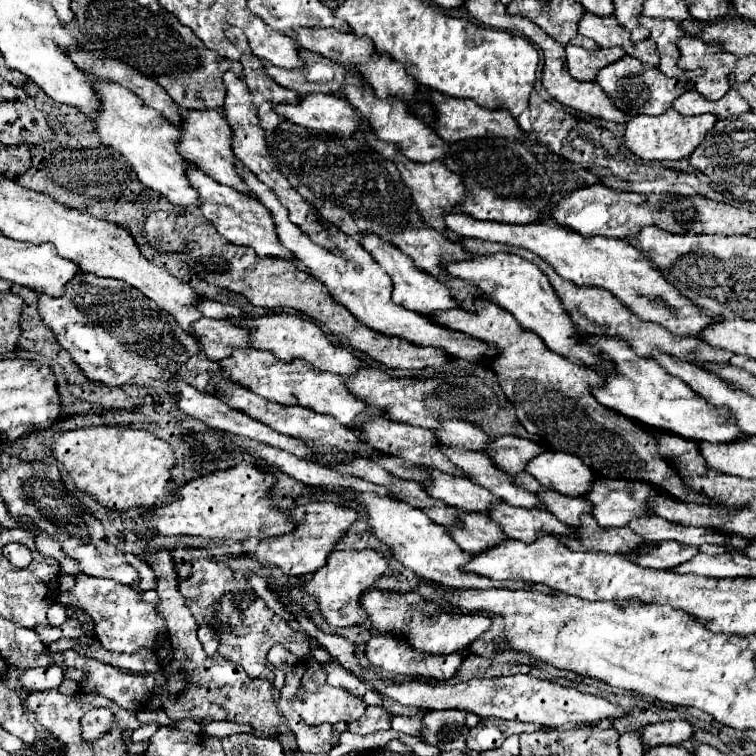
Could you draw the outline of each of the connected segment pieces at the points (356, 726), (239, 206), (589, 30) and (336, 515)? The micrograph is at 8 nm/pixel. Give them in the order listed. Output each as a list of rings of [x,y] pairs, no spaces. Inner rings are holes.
[[[368,707],[360,719],[348,723],[348,729],[358,735],[368,735],[372,731],[390,729],[390,717],[392,715],[382,707]]]
[[[194,163],[186,165],[186,177],[188,177],[190,185],[200,195],[200,205],[198,207],[200,207],[202,215],[208,221],[212,221],[212,225],[218,229],[218,233],[226,241],[230,241],[234,245],[252,247],[260,257],[268,255],[268,257],[286,257],[286,259],[292,259],[292,255],[286,251],[286,247],[280,245],[276,229],[274,229],[274,223],[272,223],[272,217],[270,217],[270,213],[266,211],[266,207],[258,199],[254,199],[254,197],[250,197],[246,193],[240,193],[240,191],[236,191],[232,187],[226,187],[226,185],[222,185],[218,181],[214,181],[208,173],[204,173]]]
[[[584,13],[582,19],[578,21],[578,33],[594,39],[600,47],[612,47],[618,45],[622,49],[628,49],[632,45],[630,41],[630,31],[622,29],[614,17],[600,17],[600,15],[590,15]]]
[[[310,501],[306,505],[300,505],[300,507],[292,509],[290,517],[296,525],[294,531],[290,531],[286,535],[280,535],[280,537],[268,537],[268,539],[256,543],[254,551],[246,551],[244,557],[254,559],[258,563],[274,565],[284,575],[290,575],[290,577],[302,577],[302,575],[314,573],[316,569],[320,569],[326,563],[326,557],[332,553],[334,543],[348,531],[348,527],[358,517],[358,513],[354,509],[334,505],[334,503],[328,503],[328,501],[326,503]]]

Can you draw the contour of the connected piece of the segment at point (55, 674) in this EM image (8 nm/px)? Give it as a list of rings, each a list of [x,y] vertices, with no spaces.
[[[58,665],[32,667],[18,677],[18,683],[24,691],[42,691],[42,689],[56,689],[62,683],[62,677],[64,669],[60,669]]]

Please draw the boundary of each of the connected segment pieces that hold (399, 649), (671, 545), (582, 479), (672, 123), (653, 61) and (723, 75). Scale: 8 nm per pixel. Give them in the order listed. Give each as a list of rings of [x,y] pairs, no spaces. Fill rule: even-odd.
[[[374,635],[366,643],[366,659],[394,675],[402,677],[430,677],[446,681],[454,677],[462,663],[462,653],[450,653],[442,657],[422,657],[420,653],[410,653],[398,637],[378,637]]]
[[[658,541],[658,543],[646,543],[644,547],[630,549],[630,553],[622,553],[630,561],[638,565],[646,565],[652,569],[670,569],[670,565],[680,565],[694,557],[698,553],[698,547],[682,545],[678,541]]]
[[[544,451],[526,463],[526,473],[536,477],[546,489],[578,497],[590,489],[594,473],[578,457],[562,451]]]
[[[666,109],[658,117],[650,115],[636,115],[626,123],[624,131],[624,145],[638,155],[644,161],[664,161],[664,159],[686,159],[690,151],[698,147],[706,131],[714,125],[718,117],[706,113],[706,115],[692,115],[684,117],[676,109]]]
[[[644,39],[644,41],[638,41],[634,43],[630,49],[628,49],[630,55],[634,55],[638,61],[646,63],[646,65],[658,65],[658,53],[656,53],[656,45],[652,39]]]
[[[724,67],[706,71],[694,79],[694,89],[698,93],[702,93],[706,99],[712,99],[712,101],[720,99],[730,89],[728,73],[730,73],[730,69],[724,69]]]

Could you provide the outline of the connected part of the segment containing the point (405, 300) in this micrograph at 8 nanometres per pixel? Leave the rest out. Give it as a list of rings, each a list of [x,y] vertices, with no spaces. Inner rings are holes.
[[[362,233],[360,237],[360,245],[374,257],[374,261],[378,265],[382,265],[382,269],[390,275],[394,289],[392,289],[392,301],[396,305],[402,305],[404,309],[416,311],[420,315],[432,315],[438,309],[452,309],[458,307],[456,299],[450,295],[450,291],[438,283],[434,277],[428,277],[428,273],[420,271],[414,267],[412,259],[408,255],[404,255],[396,245],[392,245],[390,241],[384,241],[382,237],[378,237],[376,233]]]

